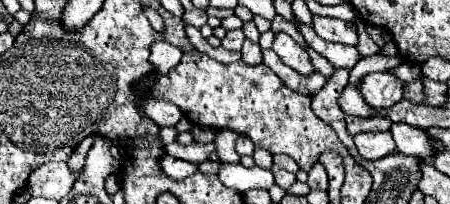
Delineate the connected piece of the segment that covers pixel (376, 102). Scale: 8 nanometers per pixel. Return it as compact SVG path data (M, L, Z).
M375 72L367 74L361 84L361 94L365 102L373 108L391 108L403 100L405 82L399 80L393 72Z

